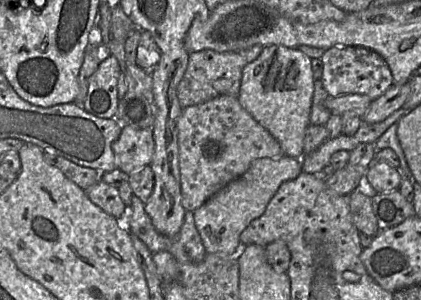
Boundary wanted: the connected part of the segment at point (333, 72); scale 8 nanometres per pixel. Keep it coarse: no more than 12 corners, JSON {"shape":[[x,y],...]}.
{"shape":[[332,46],[321,62],[331,97],[374,100],[393,84],[386,61],[365,47]]}

